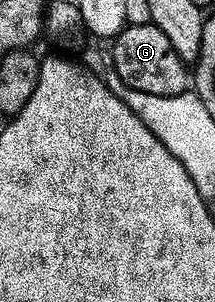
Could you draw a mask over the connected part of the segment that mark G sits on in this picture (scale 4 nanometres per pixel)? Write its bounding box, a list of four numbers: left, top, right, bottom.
[110,25,190,97]

